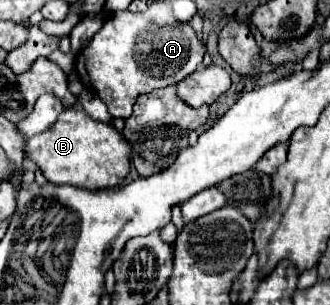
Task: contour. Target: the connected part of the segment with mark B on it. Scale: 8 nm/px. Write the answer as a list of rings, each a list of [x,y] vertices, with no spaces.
[[[66,108],[52,128],[28,138],[24,146],[26,158],[32,160],[52,184],[104,190],[118,186],[130,172],[130,146],[126,140],[120,138],[112,124],[98,122],[84,110]]]

